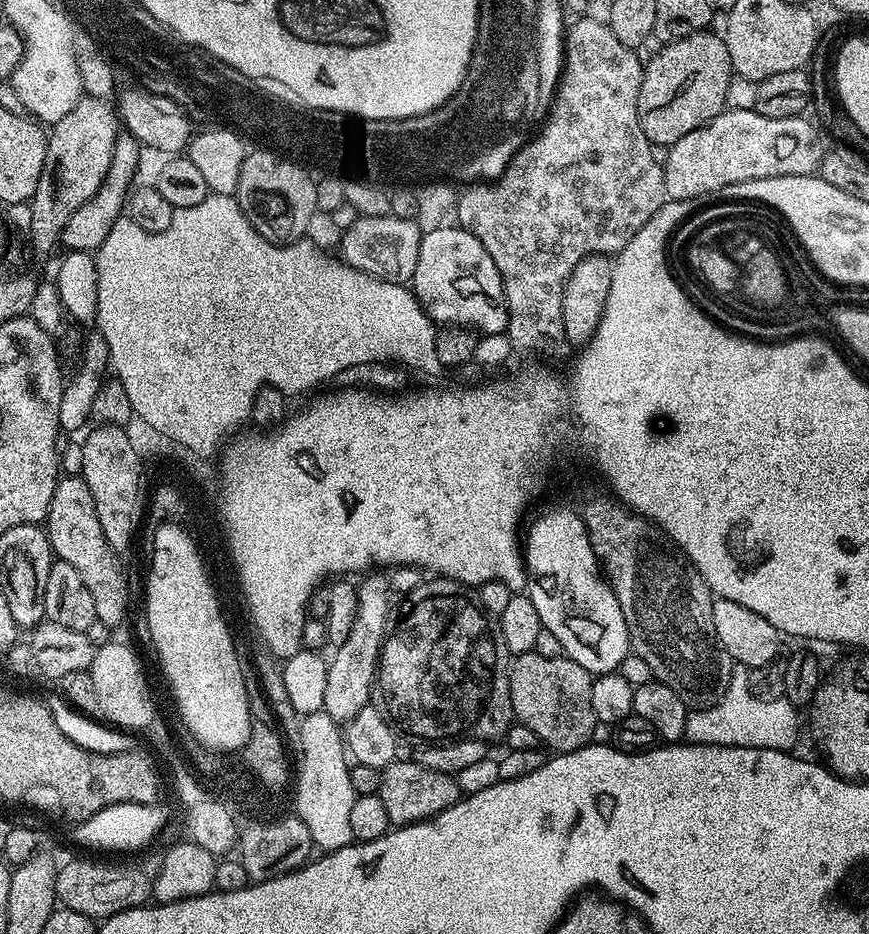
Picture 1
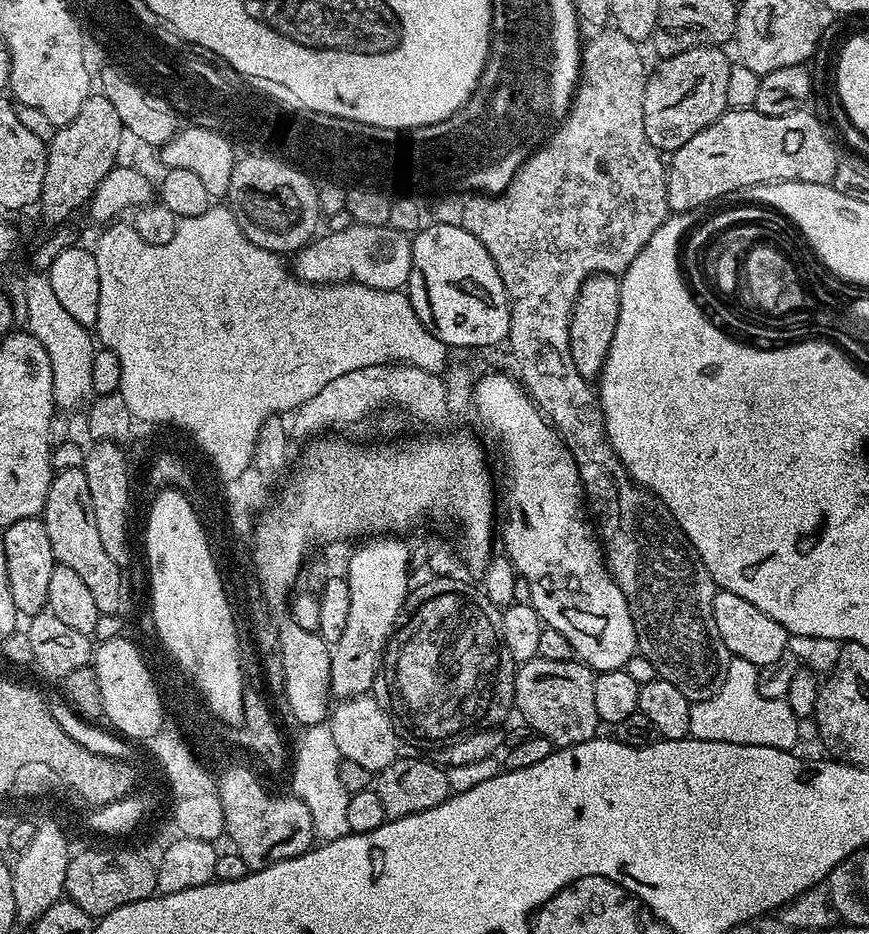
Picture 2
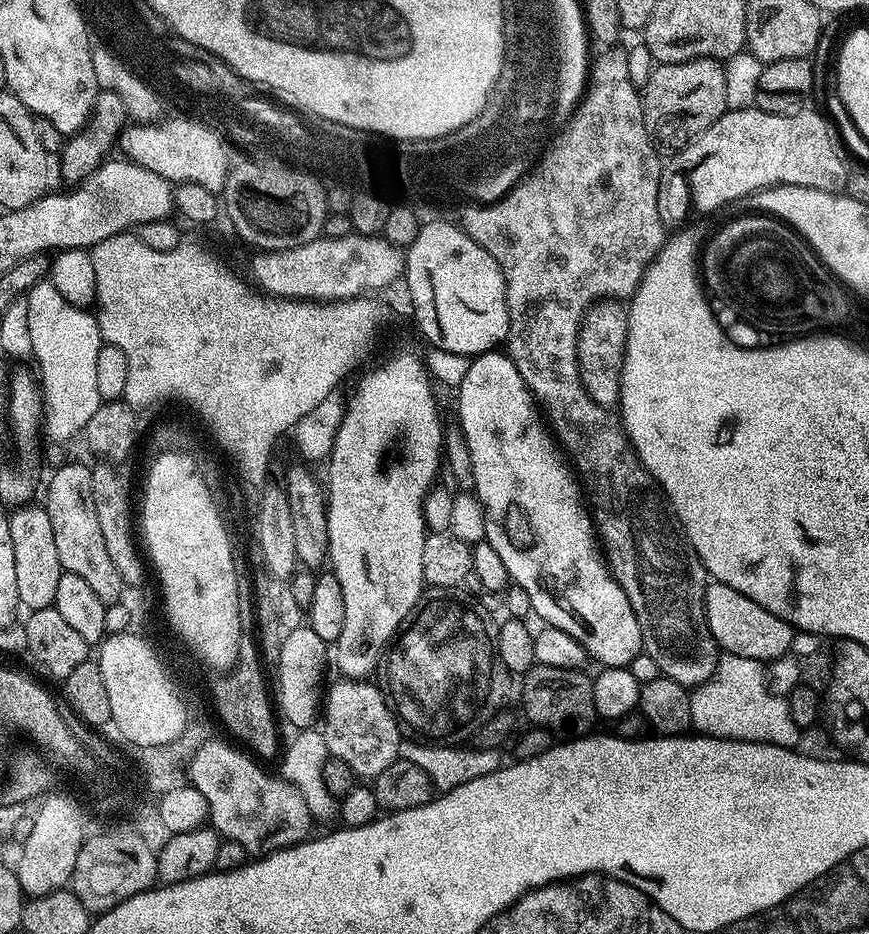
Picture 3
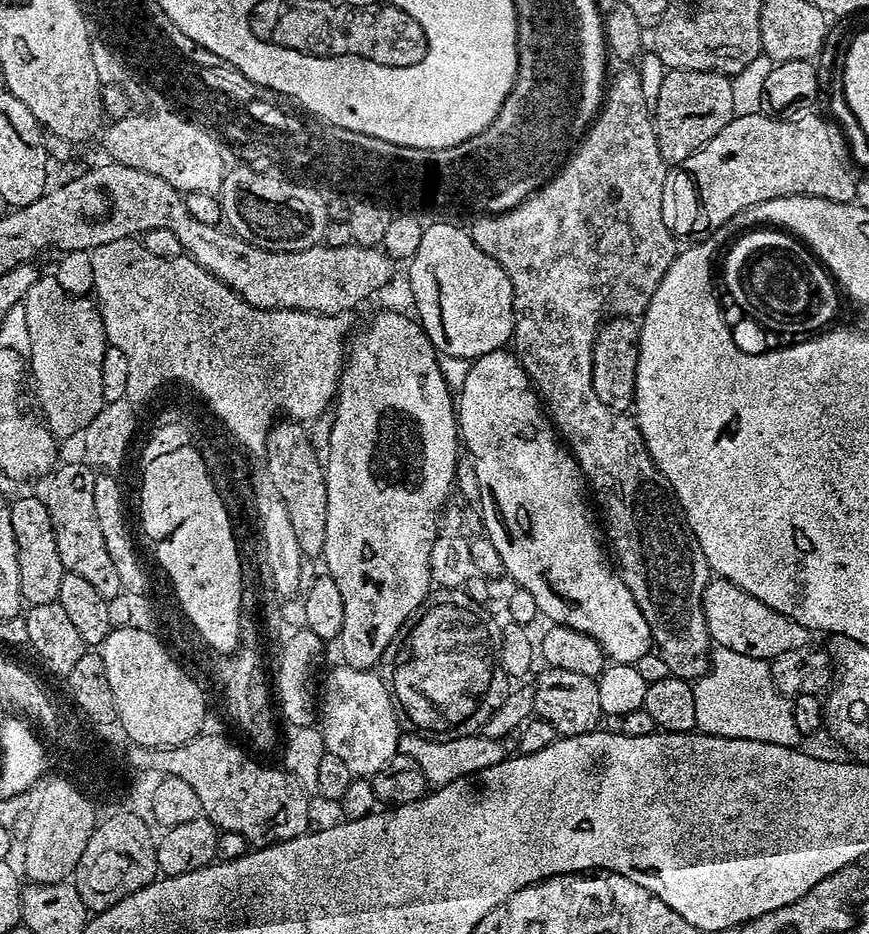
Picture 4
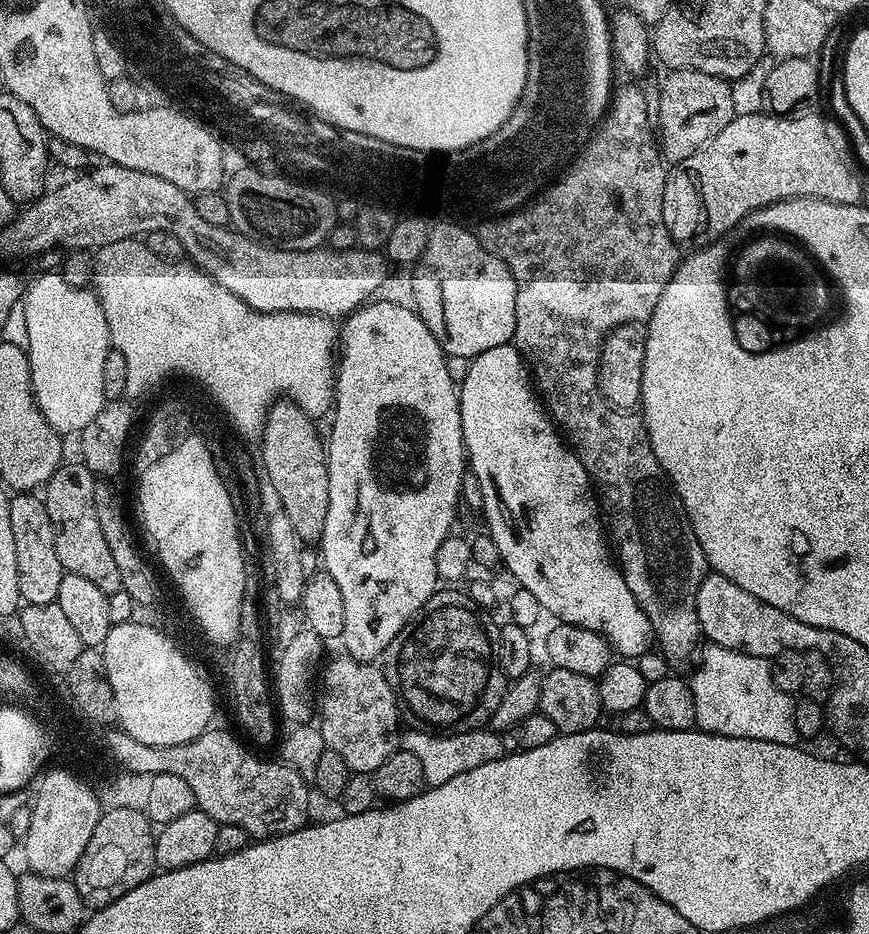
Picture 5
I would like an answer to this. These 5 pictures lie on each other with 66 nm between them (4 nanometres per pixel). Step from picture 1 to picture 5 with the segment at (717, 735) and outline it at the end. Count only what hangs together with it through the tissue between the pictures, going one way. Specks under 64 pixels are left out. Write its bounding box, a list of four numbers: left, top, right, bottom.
[690,642,796,744]

